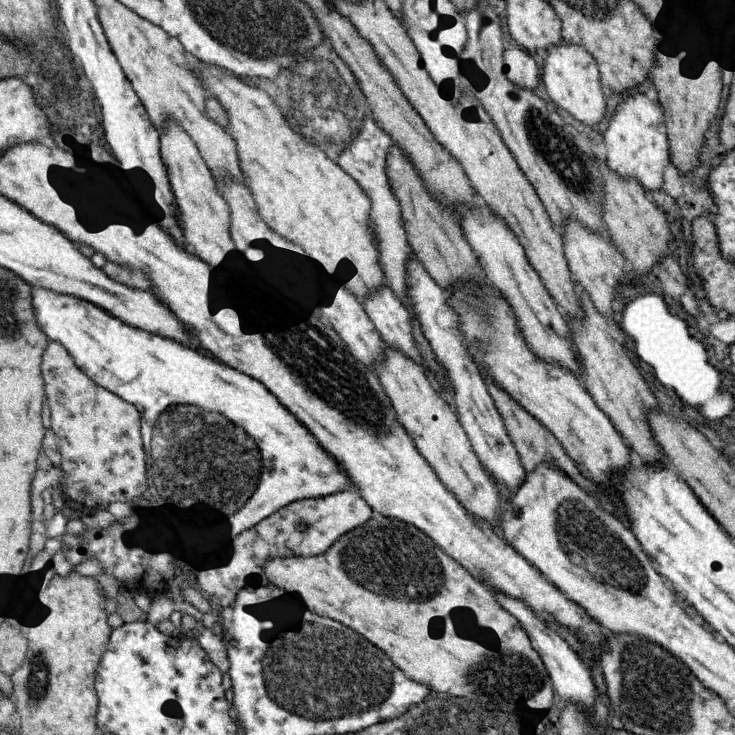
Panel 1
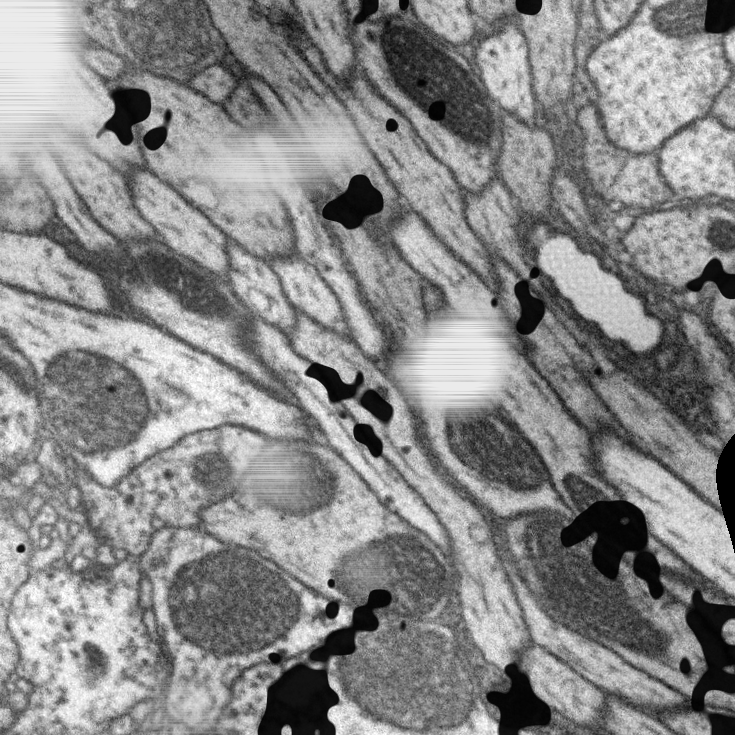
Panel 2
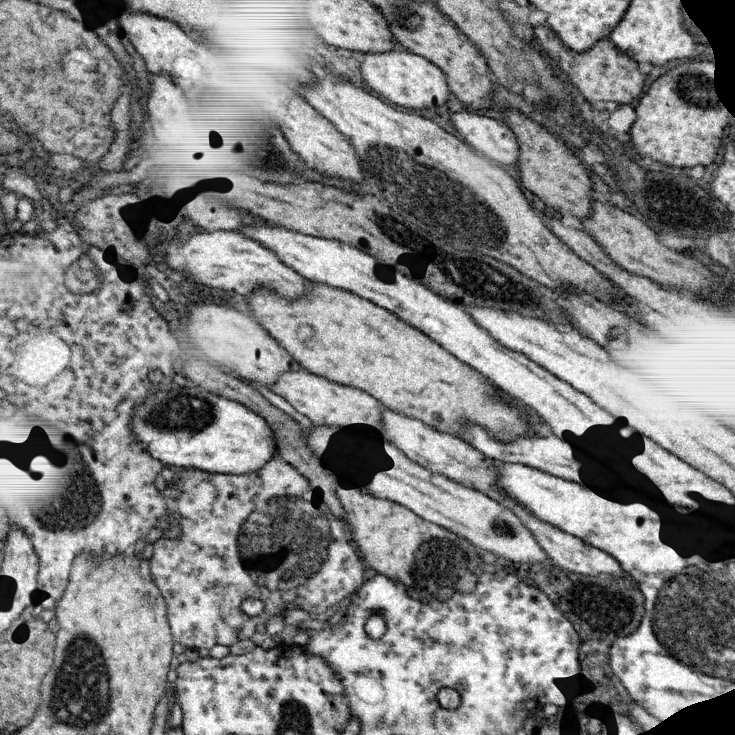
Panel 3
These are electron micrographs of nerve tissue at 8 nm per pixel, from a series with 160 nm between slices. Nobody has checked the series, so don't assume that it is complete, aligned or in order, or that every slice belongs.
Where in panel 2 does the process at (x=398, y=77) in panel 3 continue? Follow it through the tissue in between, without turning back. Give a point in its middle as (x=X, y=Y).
(x=437, y=2)

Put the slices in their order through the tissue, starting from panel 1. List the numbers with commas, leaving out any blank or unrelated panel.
1, 2, 3

